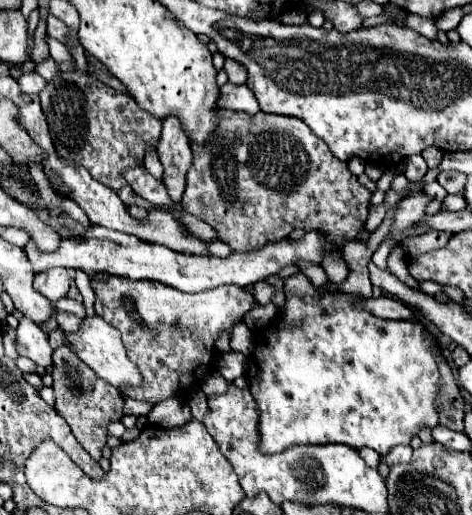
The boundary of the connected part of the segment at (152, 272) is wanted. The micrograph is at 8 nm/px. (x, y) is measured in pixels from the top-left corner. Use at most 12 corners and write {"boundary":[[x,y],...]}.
{"boundary":[[113,229],[31,241],[53,267],[161,281],[185,293],[247,287],[297,261],[345,261],[321,231],[225,259],[175,253]]}

